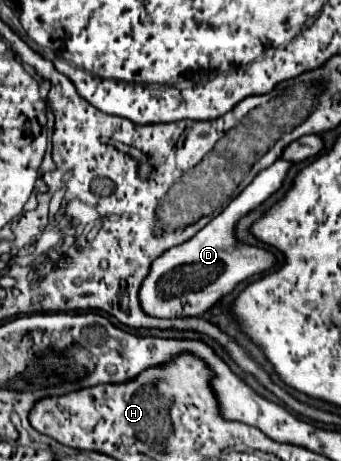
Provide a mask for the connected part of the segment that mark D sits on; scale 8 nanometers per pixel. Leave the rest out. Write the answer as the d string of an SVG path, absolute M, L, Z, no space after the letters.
M276 161L268 169L260 171L256 179L230 201L230 205L214 217L204 229L200 229L190 241L176 245L162 253L150 267L148 277L140 285L140 307L150 317L172 319L172 317L194 317L210 309L220 297L228 295L240 281L262 273L274 265L274 255L258 247L240 247L234 249L234 225L248 211L264 203L272 193L282 187L286 171L290 169L288 161Z

